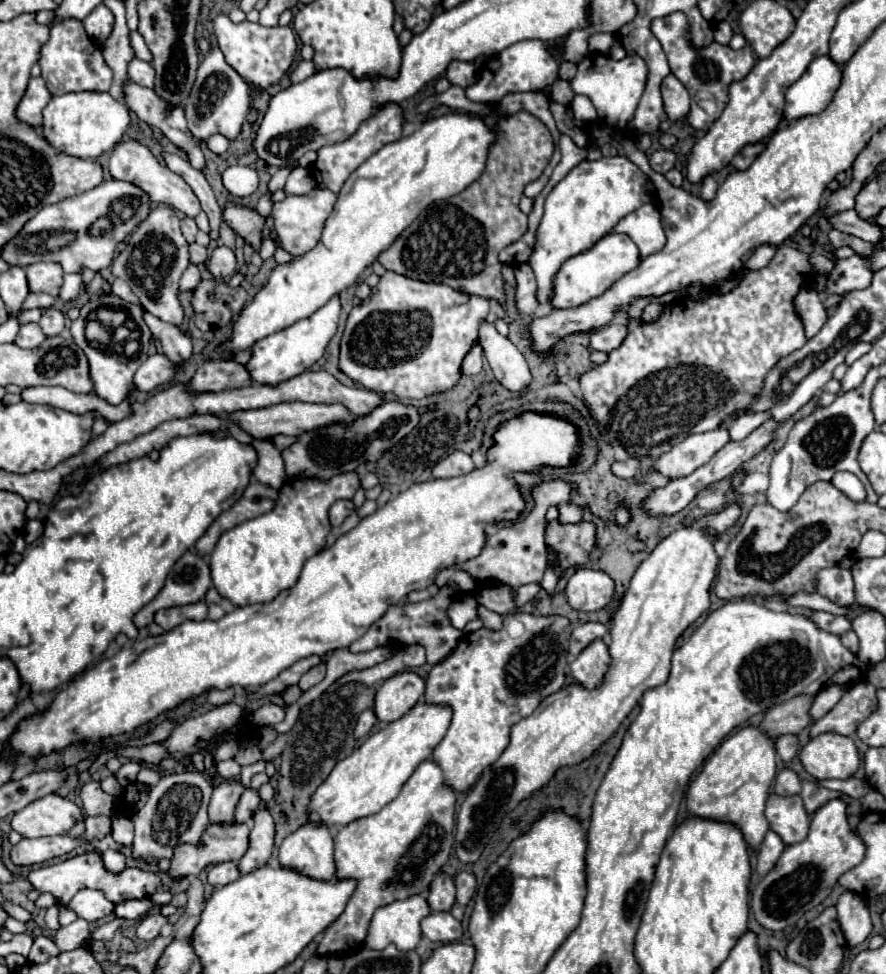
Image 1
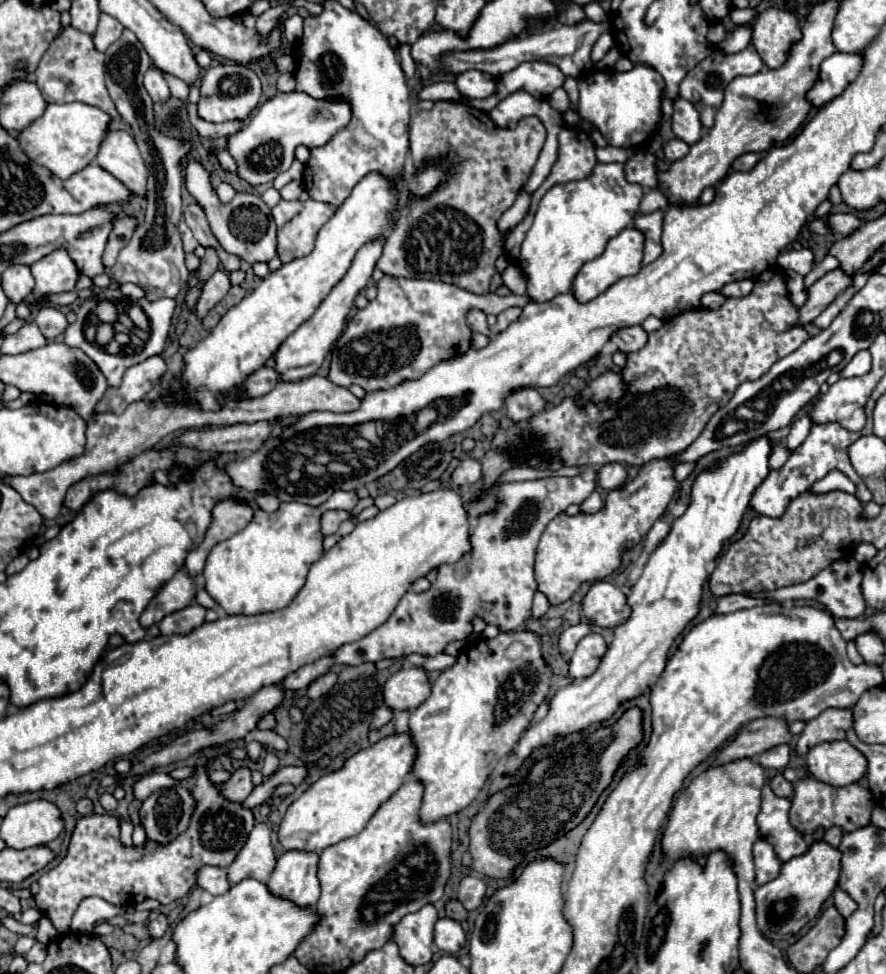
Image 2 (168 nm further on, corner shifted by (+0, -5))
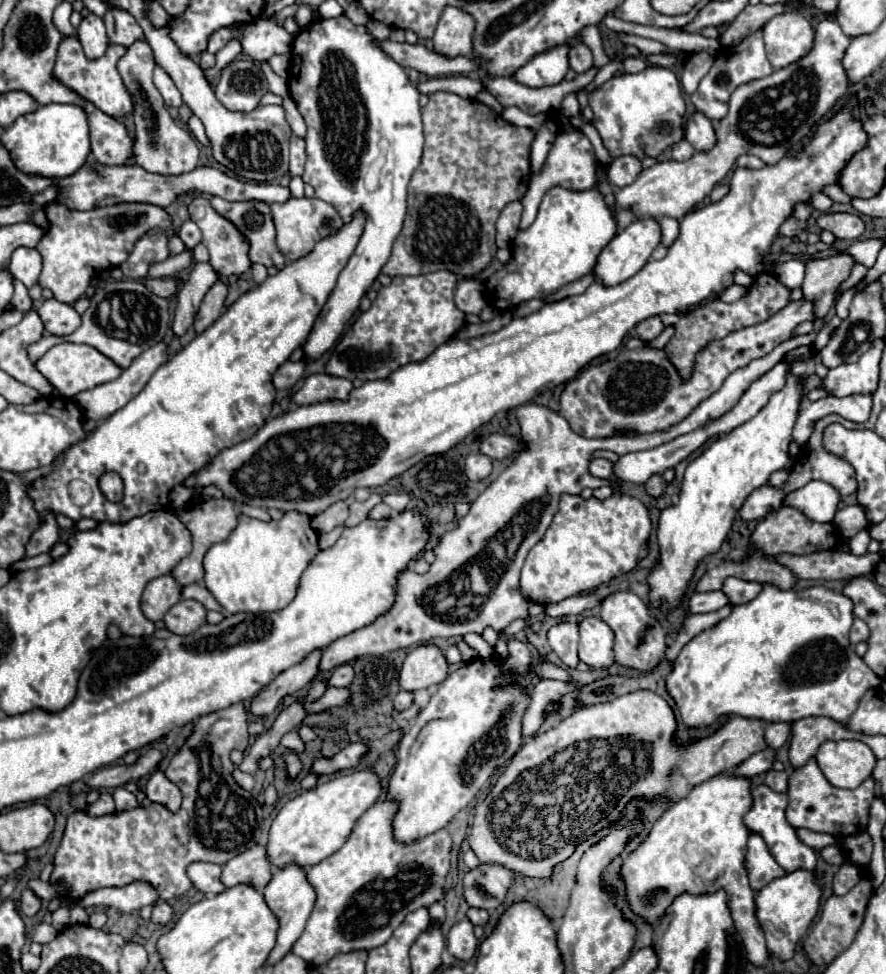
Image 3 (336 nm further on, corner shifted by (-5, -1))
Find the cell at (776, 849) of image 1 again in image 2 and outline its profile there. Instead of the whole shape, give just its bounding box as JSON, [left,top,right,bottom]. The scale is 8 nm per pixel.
[754,839,782,885]

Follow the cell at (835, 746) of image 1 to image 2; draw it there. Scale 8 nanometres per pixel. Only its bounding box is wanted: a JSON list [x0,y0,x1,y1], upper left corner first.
[806,741,866,787]

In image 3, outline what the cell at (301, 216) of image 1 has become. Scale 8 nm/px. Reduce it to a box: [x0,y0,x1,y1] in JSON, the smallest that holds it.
[271,197,343,261]

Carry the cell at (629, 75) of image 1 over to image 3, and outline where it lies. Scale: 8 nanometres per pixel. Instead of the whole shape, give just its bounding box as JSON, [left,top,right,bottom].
[589,65,685,157]

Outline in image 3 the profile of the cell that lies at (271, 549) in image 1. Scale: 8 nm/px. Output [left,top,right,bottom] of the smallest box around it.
[203,511,319,613]

